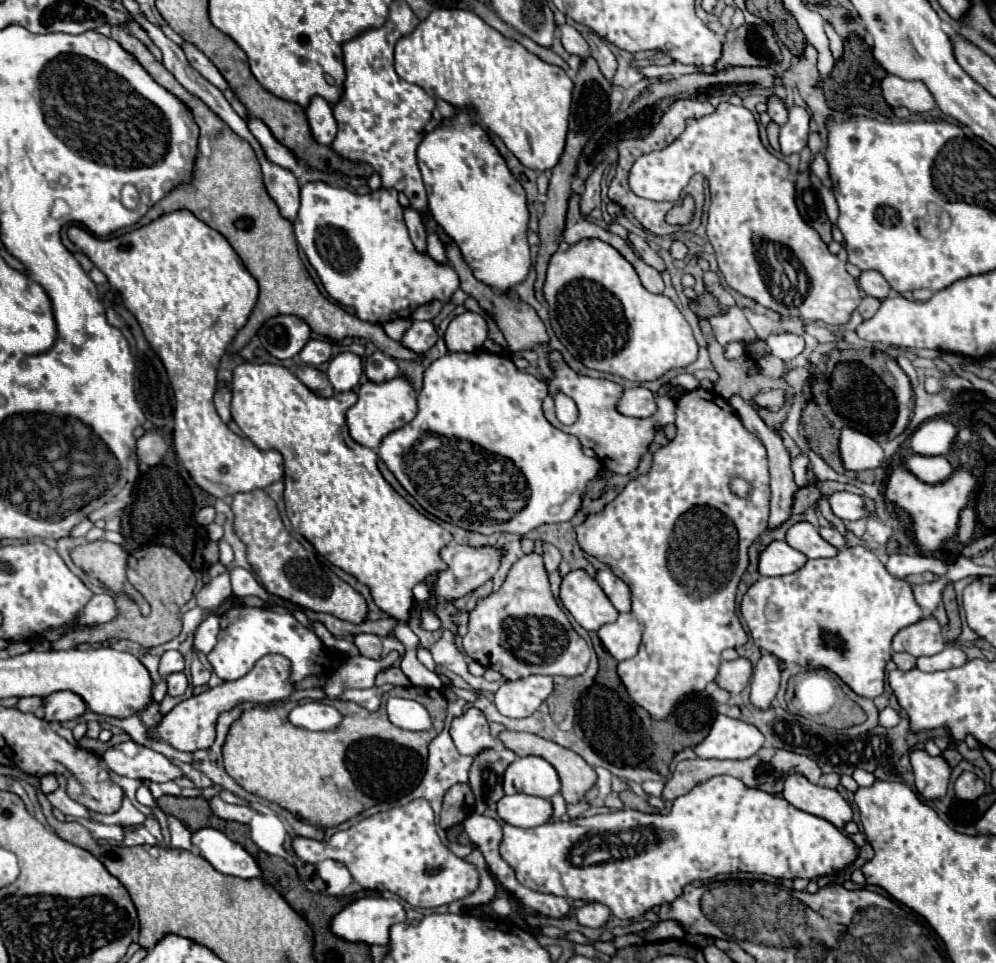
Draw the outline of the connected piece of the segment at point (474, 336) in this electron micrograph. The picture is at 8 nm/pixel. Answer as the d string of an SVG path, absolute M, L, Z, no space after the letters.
M465 311L457 315L447 331L445 331L445 343L449 351L477 351L483 347L487 339L487 323L479 313Z

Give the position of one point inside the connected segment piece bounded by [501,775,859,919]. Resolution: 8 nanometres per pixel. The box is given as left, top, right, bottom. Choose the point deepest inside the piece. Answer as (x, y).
(630, 861)

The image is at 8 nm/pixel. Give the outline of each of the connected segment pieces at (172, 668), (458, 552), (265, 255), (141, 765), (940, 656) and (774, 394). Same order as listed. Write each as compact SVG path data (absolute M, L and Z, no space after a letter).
M165 651L159 663L159 673L163 677L175 673L175 671L183 671L183 655L177 651Z
M451 541L449 545L445 545L441 549L441 557L443 561L449 565L447 571L439 573L437 577L437 583L428 583L423 581L419 585L415 585L413 589L413 595L415 595L415 601L417 605L423 605L431 595L441 595L445 599L457 599L457 597L463 597L465 593L477 589L479 585L487 583L491 579L491 575L497 571L499 567L499 557L501 557L501 551L493 549L493 547L479 547L479 549L473 549L473 547L467 547L467 545L459 545L455 541Z
M113 25L111 39L121 43L123 49L127 49L131 55L135 55L137 61L147 69L147 73L159 85L163 85L167 91L177 95L193 111L193 117L201 129L201 135L209 137L209 141L211 141L211 155L197 157L197 165L195 165L197 191L191 193L183 187L173 189L165 199L161 199L155 207L151 207L147 211L147 215L135 227L147 225L147 223L155 221L157 217L161 217L163 213L171 213L177 209L189 209L191 213L195 213L201 221L205 221L209 227L219 231L231 243L231 247L241 257L243 265L259 281L259 289L261 289L259 303L255 305L253 315L249 317L249 321L245 323L245 327L237 333L237 337L233 341L233 351L239 351L243 345L247 345L251 341L251 337L257 333L257 329L267 319L271 319L275 315L297 315L303 321L307 321L311 331L317 335L323 335L323 337L329 337L335 341L339 341L343 337L363 337L363 339L369 339L379 351L383 351L385 355L389 355L393 359L421 361L421 353L413 353L411 349L405 349L405 345L401 345L399 341L385 337L385 331L381 325L361 321L357 315L347 313L341 305L335 305L327 297L321 295L321 291L317 289L315 281L311 279L309 271L305 269L305 265L299 257L297 241L293 237L293 223L289 219L281 217L275 201L269 197L269 193L263 185L263 173L261 173L259 161L257 161L251 145L245 139L237 137L237 133L233 133L199 97L193 97L187 89L181 89L181 85L177 85L177 79L165 69L165 65L159 63L153 57L153 53L135 35L131 35L125 27Z
M133 741L109 747L103 755L105 765L117 775L125 775L141 781L169 781L181 777L181 769L165 759L161 753L155 753Z
M947 645L941 653L931 655L931 657L919 657L917 659L917 669L921 671L945 671L953 667L965 665L965 653L959 647Z
M765 391L765 393L761 393L759 397L755 397L755 401L757 401L759 405L763 405L763 407L769 407L769 409L777 411L777 409L781 409L783 403L785 403L785 393L783 393L783 391Z

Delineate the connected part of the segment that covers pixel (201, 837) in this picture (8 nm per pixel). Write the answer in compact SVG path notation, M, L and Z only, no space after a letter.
M199 829L197 833L193 833L193 845L199 847L201 855L225 875L241 879L261 877L257 861L239 843L231 841L217 829Z

